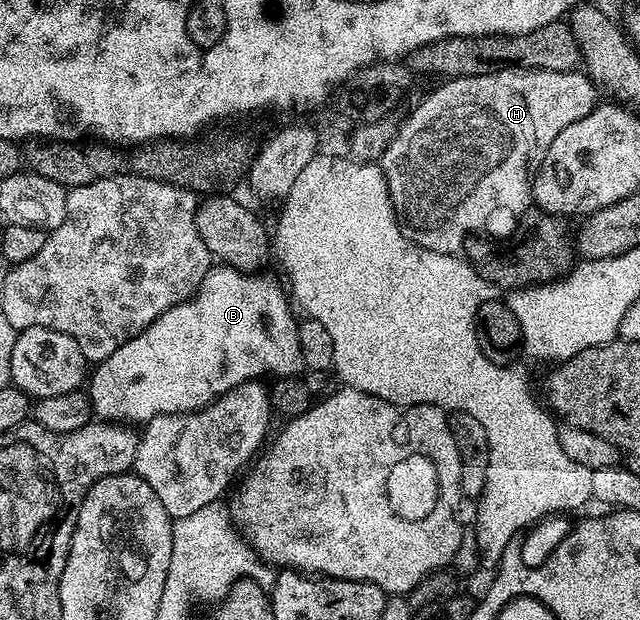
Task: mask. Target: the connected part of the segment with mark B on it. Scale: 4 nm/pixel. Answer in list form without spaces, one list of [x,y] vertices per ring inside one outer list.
[[[225,265],[211,266],[209,273],[204,277],[204,281],[198,287],[198,291],[195,293],[192,301],[176,305],[172,309],[168,309],[160,317],[156,317],[156,321],[152,321],[152,325],[148,325],[148,329],[144,329],[136,337],[132,337],[124,345],[120,345],[120,349],[116,349],[116,353],[112,353],[107,359],[103,359],[101,363],[93,368],[92,374],[88,379],[88,394],[94,415],[99,420],[112,423],[145,425],[149,423],[150,418],[154,415],[189,415],[192,411],[199,411],[200,408],[206,407],[213,399],[219,399],[221,395],[228,393],[236,385],[258,381],[266,377],[262,375],[270,375],[269,377],[301,376],[304,366],[300,337],[298,336],[299,320],[294,320],[294,315],[290,312],[292,303],[288,298],[287,288],[283,284],[281,287],[272,276],[266,274],[247,273]]]

